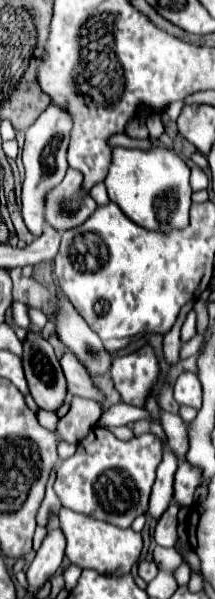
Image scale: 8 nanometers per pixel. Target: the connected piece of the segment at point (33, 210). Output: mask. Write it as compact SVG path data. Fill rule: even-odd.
M51 104L43 110L43 114L33 122L31 128L25 132L25 146L23 146L23 164L25 164L25 182L23 182L23 194L21 194L21 210L23 210L23 220L27 228L35 234L41 236L43 232L43 202L45 194L57 186L69 164L67 164L67 144L69 144L69 134L71 134L71 116L59 108L57 104Z

